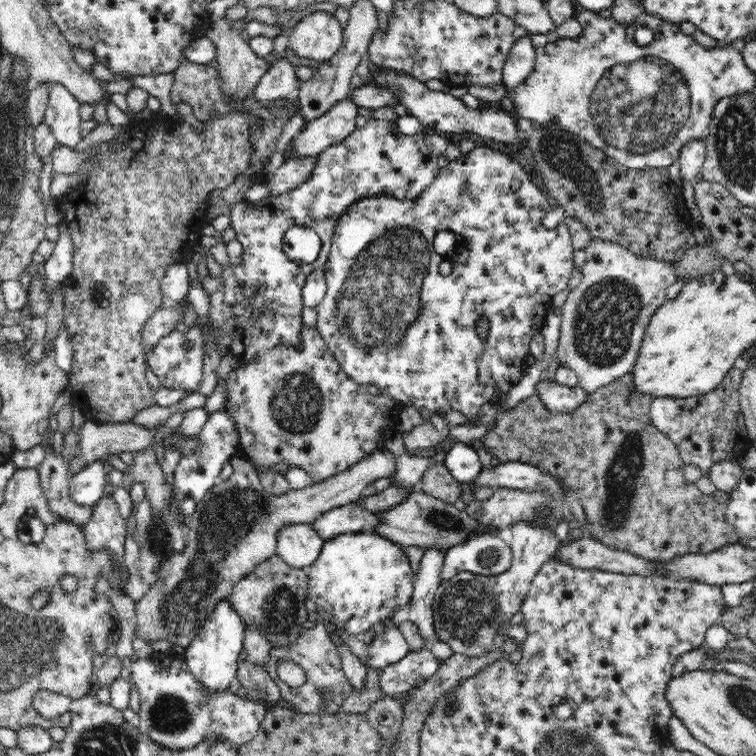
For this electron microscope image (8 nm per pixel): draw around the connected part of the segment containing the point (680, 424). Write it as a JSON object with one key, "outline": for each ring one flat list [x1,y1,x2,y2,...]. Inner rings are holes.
{"outline":[[742,357,712,392,692,398,654,398,649,408,651,423,678,447,685,464,694,464,707,476,709,468,721,460,738,460,752,446,739,405,740,381,748,362]]}

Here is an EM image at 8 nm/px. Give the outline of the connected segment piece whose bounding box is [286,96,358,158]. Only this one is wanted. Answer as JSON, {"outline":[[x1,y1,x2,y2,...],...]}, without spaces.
{"outline":[[349,96,336,102,324,116,306,123,292,138,286,153,292,155,292,158,314,157,324,152,328,146,340,144,353,132,356,110,358,107]]}

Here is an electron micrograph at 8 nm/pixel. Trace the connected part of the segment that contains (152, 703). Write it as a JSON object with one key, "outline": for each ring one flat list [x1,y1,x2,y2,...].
{"outline":[[153,652,150,657,133,658,130,668,132,680,140,693,139,732,146,734,157,745,166,746,176,751,192,749,199,746,206,738,229,740,234,747,250,742,260,731,261,723,266,717,266,703,256,702,249,698,243,699,230,691,209,692,196,677,186,668,184,656,174,656,172,652]]}

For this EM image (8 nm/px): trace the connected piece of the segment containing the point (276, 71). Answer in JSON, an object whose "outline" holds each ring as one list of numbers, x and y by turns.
{"outline":[[286,57,275,59,254,88,256,103,270,106,282,99,286,100,286,96,300,83,294,73,295,67]]}

